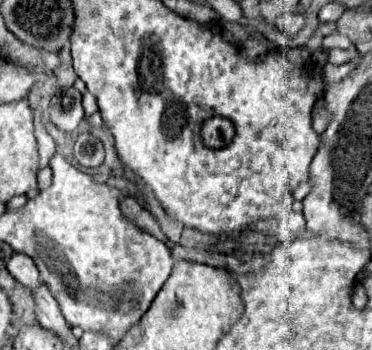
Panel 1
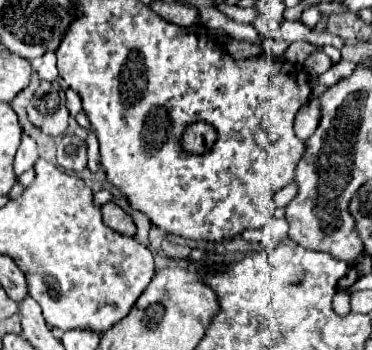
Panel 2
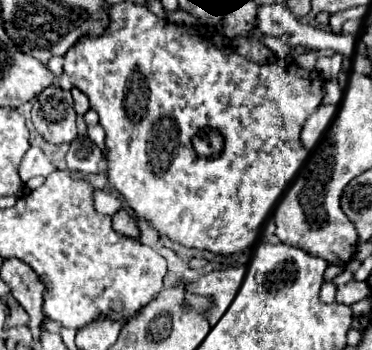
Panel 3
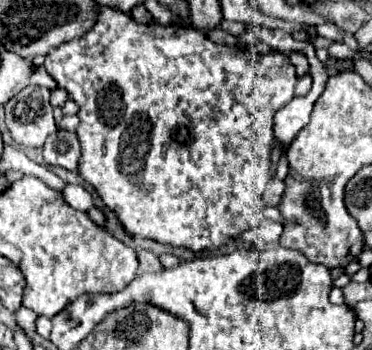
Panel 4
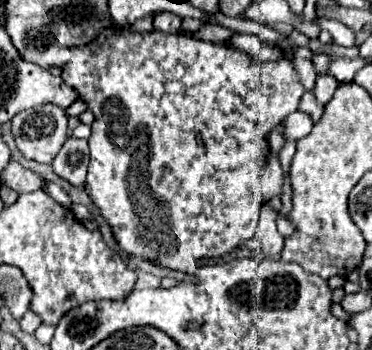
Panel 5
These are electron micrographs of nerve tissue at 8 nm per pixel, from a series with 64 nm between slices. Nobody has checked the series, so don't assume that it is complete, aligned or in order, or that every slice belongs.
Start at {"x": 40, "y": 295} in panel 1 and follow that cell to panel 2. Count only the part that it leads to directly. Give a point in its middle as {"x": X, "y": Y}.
{"x": 33, "y": 326}

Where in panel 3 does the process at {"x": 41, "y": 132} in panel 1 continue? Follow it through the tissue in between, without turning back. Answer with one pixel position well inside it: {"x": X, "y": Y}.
{"x": 35, "y": 162}

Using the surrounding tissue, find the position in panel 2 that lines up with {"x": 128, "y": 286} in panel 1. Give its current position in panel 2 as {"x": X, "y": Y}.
{"x": 109, "y": 289}

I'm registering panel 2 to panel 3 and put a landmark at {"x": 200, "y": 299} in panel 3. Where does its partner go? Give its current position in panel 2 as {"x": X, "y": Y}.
{"x": 193, "y": 295}

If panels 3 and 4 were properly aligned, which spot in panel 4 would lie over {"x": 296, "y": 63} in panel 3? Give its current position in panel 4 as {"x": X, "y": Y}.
{"x": 267, "y": 52}

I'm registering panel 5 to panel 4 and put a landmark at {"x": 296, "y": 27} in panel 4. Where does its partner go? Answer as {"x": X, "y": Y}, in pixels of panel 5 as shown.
{"x": 302, "y": 36}

